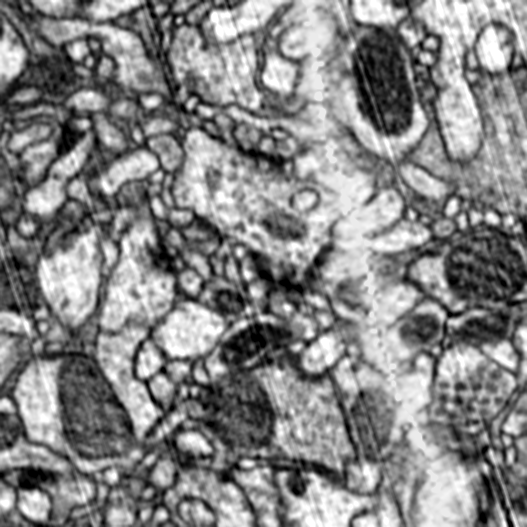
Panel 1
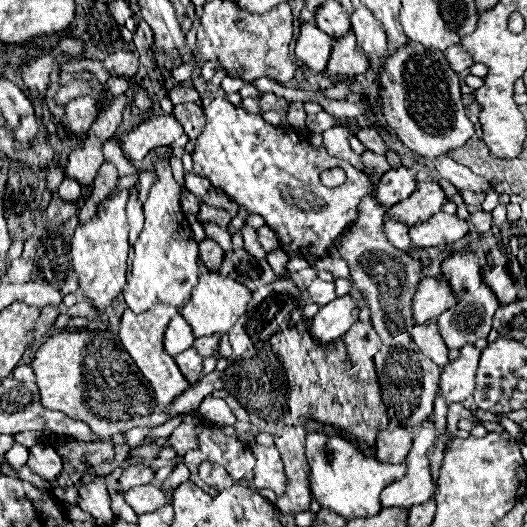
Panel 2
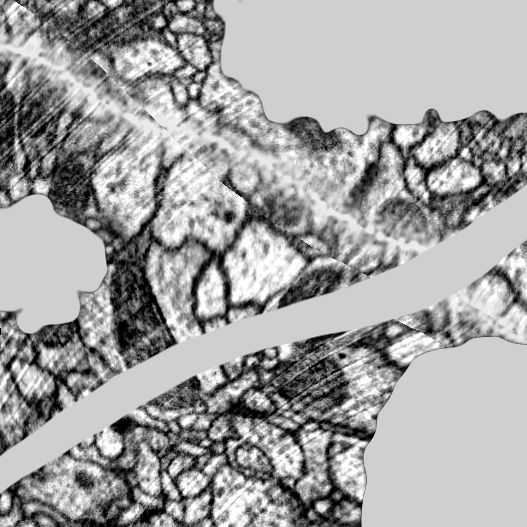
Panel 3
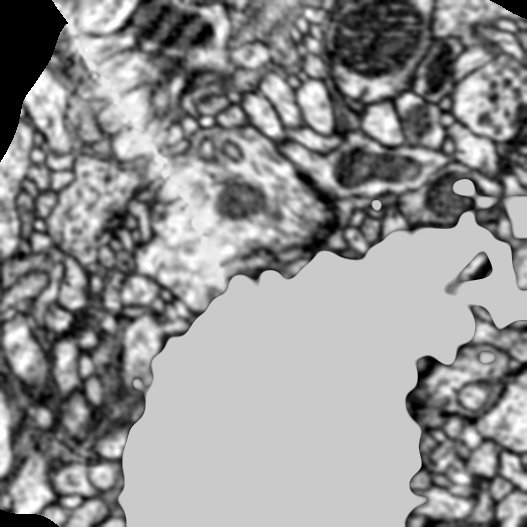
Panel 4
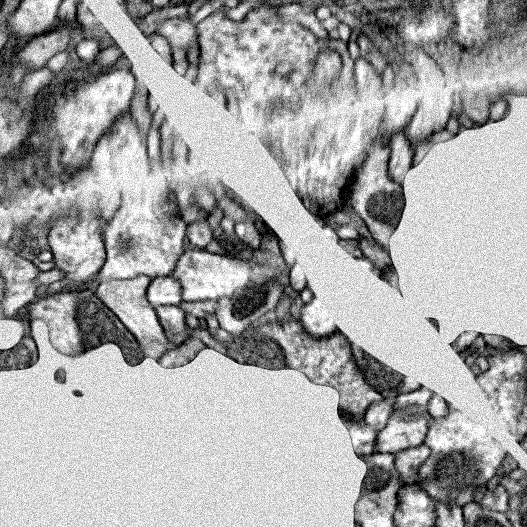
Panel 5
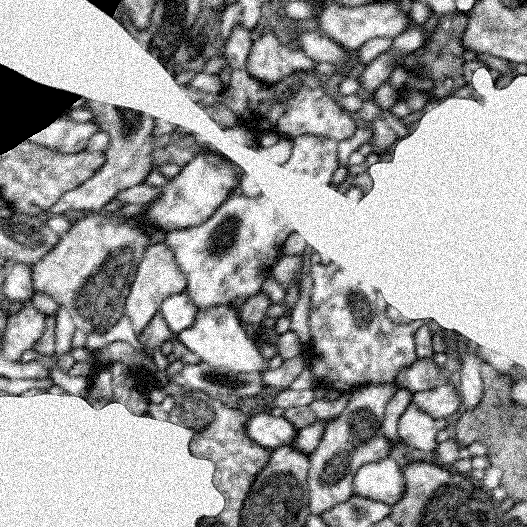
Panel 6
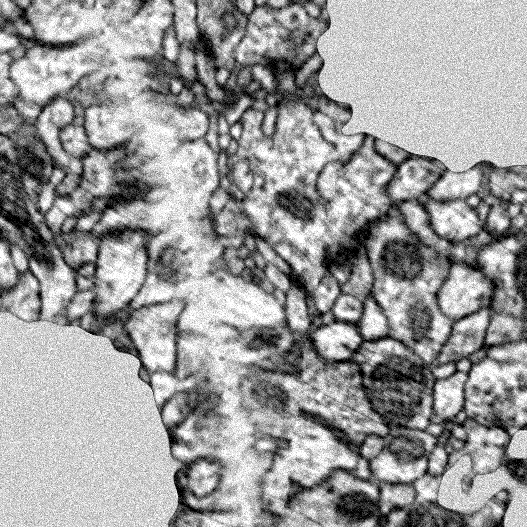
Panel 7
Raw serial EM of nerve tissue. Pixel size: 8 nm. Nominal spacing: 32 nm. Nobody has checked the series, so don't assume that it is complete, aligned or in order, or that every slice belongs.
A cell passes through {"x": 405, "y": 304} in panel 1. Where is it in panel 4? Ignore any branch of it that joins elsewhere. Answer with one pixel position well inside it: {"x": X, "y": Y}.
{"x": 381, "y": 122}

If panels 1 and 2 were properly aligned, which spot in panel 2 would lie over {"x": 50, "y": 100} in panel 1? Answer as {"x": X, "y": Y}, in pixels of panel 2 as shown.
{"x": 94, "y": 55}

